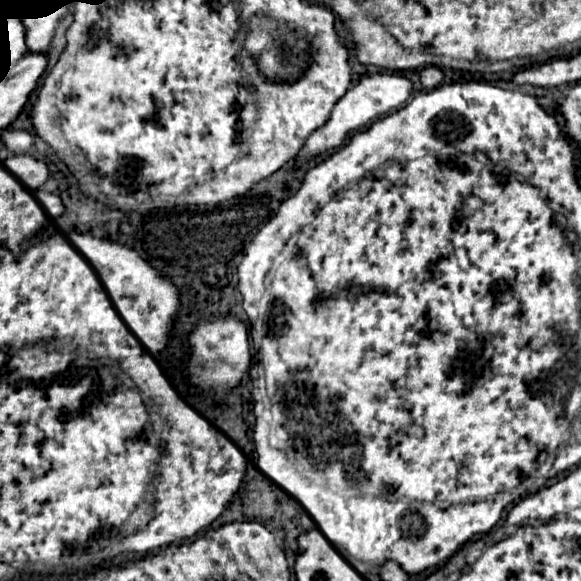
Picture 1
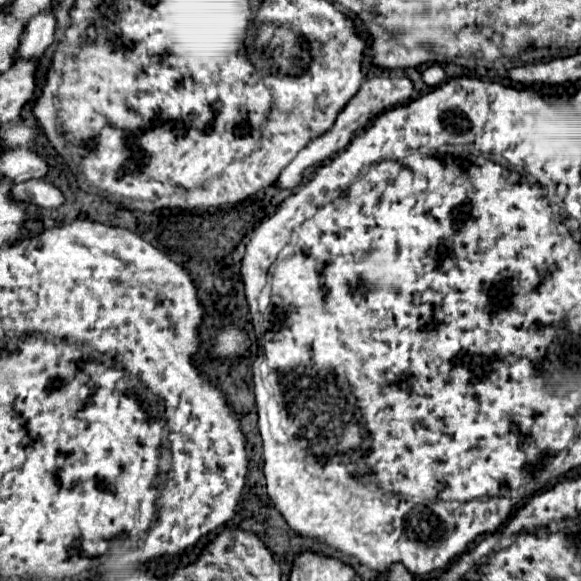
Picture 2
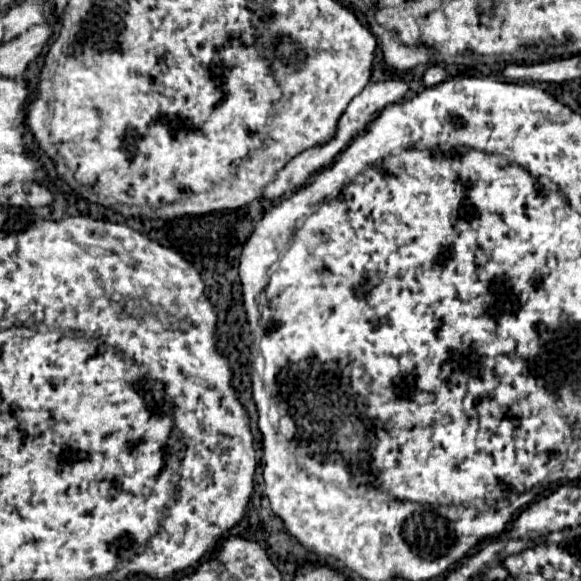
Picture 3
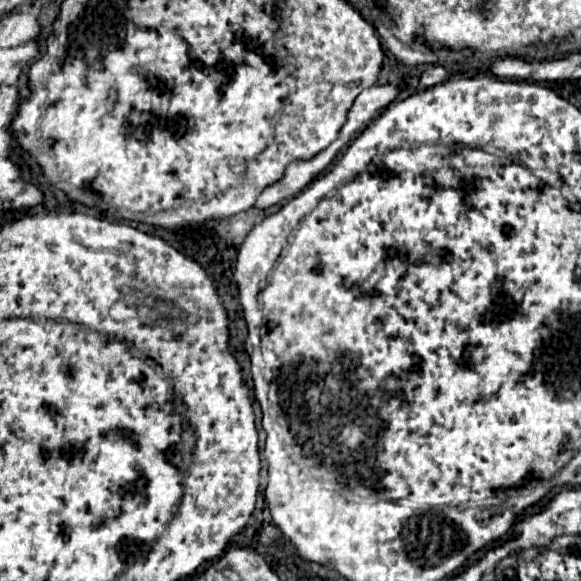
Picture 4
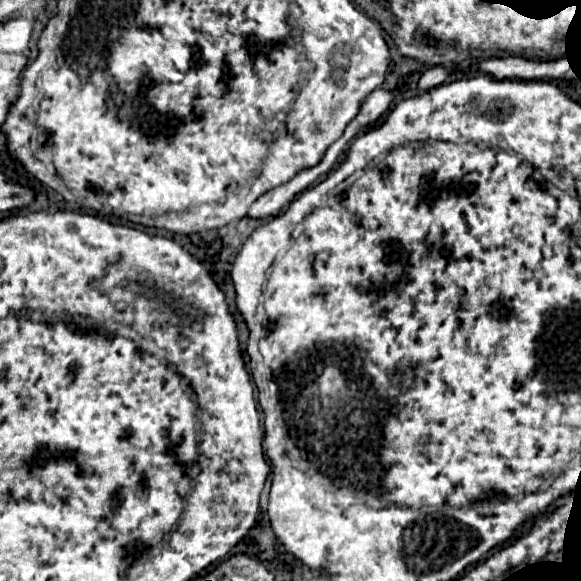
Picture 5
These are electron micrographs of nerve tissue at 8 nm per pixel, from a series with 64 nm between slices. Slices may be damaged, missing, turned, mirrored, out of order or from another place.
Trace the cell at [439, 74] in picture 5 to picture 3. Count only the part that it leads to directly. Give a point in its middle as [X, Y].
[435, 75]

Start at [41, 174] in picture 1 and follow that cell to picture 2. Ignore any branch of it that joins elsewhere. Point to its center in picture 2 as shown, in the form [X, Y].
[19, 164]

